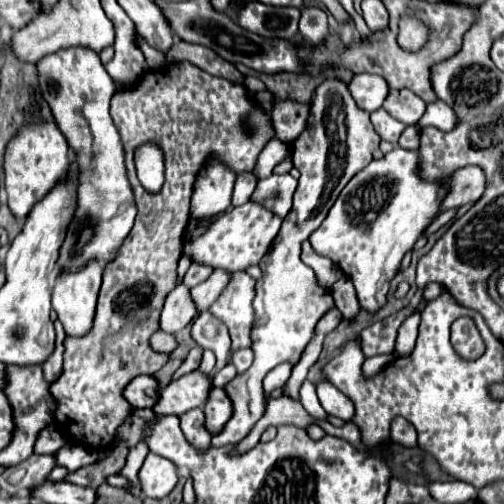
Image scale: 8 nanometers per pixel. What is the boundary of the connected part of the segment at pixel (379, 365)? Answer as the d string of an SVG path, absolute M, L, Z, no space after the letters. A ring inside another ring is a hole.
M384 354L384 356L372 356L372 358L368 358L366 362L364 362L364 366L362 366L362 370L364 370L364 374L366 376L372 376L372 374L376 374L376 372L380 372L388 362L392 362L394 360L394 356L392 354Z

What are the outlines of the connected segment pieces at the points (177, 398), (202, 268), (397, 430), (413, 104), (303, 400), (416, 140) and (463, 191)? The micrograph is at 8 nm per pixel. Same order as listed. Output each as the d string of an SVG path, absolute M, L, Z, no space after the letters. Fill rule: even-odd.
M200 370L186 374L174 382L170 382L158 398L158 404L152 408L156 414L174 414L180 416L186 410L192 408L202 408L210 392L210 382L208 376L202 374Z
M194 262L190 268L188 268L188 272L184 274L184 284L186 286L198 286L200 282L204 282L210 274L214 272L214 268L210 268L210 266L206 266L206 264L202 264L202 262Z
M396 418L392 422L392 442L400 444L404 448L416 448L416 430L414 430L414 426L404 418Z
M390 90L382 108L404 124L416 124L424 114L426 104L412 90Z
M306 380L306 382L302 384L302 388L300 388L300 404L304 406L304 410L306 410L312 418L316 418L316 420L326 420L326 418L328 418L328 414L324 412L324 408L322 408L320 402L318 402L316 386L310 384L308 380Z
M408 126L402 136L400 136L400 142L398 142L402 148L408 148L408 150L416 150L420 146L420 128L418 126Z
M480 166L458 168L450 176L450 194L446 196L446 202L442 202L442 210L474 202L482 196L484 190L486 190L486 174Z

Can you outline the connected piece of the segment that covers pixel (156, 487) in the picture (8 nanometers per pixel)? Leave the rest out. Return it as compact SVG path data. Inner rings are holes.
M150 452L138 472L138 480L146 498L164 498L178 482L176 466L166 458Z

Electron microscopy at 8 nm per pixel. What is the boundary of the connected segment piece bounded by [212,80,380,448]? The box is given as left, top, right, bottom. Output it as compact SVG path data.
M338 80L322 82L312 98L308 128L292 142L292 162L300 170L294 206L284 218L278 238L274 238L270 250L260 262L262 276L256 280L252 324L254 362L246 372L238 374L224 386L228 398L232 400L234 412L222 432L212 436L214 448L232 446L246 438L246 434L266 412L266 394L262 386L264 376L282 362L296 366L304 348L316 336L316 324L328 310L334 308L332 292L318 284L314 270L300 258L302 242L308 240L314 230L318 230L350 178L370 164L372 152L378 148L378 144L380 136L374 132L370 114L358 110L356 102L346 90L346 84Z

